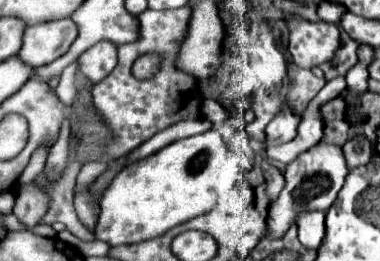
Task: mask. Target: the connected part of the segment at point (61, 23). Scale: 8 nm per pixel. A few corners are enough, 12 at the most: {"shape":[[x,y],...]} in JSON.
{"shape":[[70,18],[28,26],[16,56],[38,68],[66,54]]}

